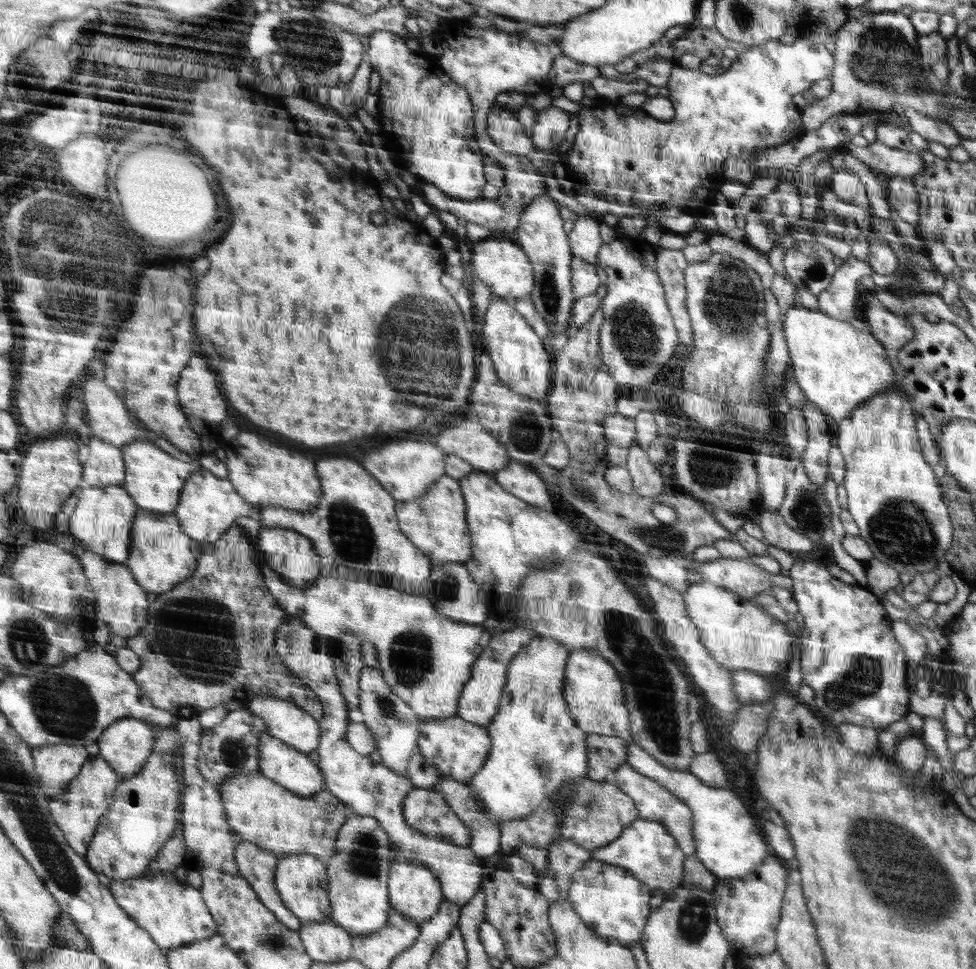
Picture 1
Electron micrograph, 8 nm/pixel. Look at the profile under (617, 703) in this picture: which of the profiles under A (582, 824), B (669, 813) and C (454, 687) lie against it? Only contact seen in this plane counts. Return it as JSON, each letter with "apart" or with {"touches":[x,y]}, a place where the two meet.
{"A":"apart","B":"apart","C":"apart"}

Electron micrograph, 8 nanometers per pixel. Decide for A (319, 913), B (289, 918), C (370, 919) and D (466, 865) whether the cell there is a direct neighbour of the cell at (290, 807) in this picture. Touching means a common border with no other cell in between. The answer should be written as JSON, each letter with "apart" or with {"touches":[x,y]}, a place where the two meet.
{"A":{"touches":[306,853]},"B":{"touches":[256,844]},"C":{"touches":[336,841]},"D":{"touches":[336,796]}}

